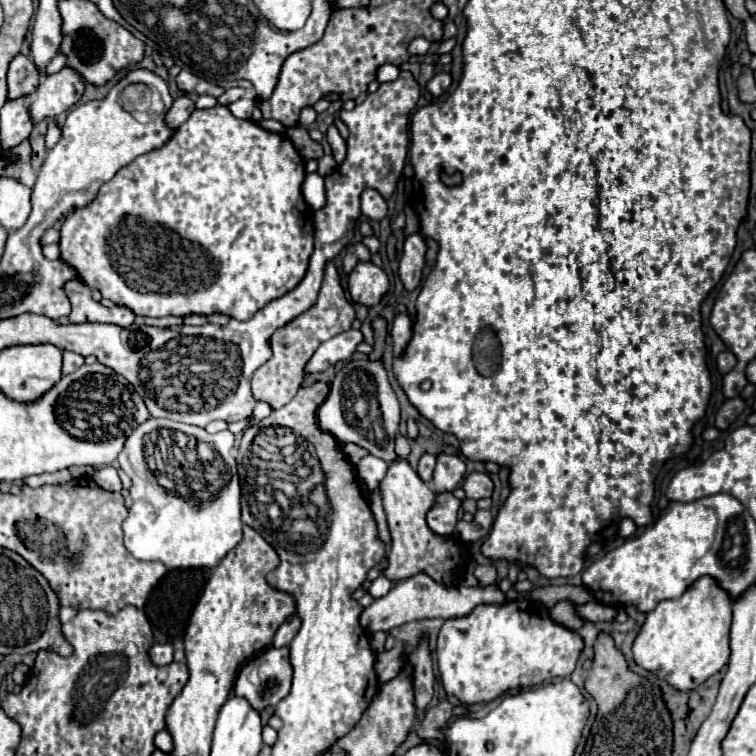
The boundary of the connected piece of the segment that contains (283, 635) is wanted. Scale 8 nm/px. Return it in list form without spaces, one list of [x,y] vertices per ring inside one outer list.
[[[293,614],[291,618],[287,618],[287,620],[285,620],[285,622],[279,626],[279,630],[277,630],[277,634],[275,634],[273,644],[275,644],[277,648],[287,646],[287,644],[293,640],[293,636],[297,634],[299,626],[301,626],[301,618],[299,618],[297,614]]]

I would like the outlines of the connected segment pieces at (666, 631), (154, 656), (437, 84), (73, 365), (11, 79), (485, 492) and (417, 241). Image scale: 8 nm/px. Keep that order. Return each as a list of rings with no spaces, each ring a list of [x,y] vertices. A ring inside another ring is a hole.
[[[701,576],[677,600],[663,600],[647,614],[633,642],[635,662],[665,678],[677,690],[691,690],[703,684],[729,660],[731,606],[733,600],[719,586],[719,580]]]
[[[153,644],[151,648],[151,662],[155,662],[157,666],[165,666],[173,662],[173,646],[171,644]]]
[[[439,72],[439,74],[435,74],[435,76],[429,80],[427,90],[429,90],[433,96],[441,96],[441,92],[445,92],[449,86],[451,86],[451,74],[449,74],[449,72]]]
[[[63,352],[63,374],[71,374],[75,372],[79,366],[83,366],[83,356],[75,354],[75,352]]]
[[[17,54],[7,72],[7,84],[9,84],[9,98],[19,98],[19,94],[31,94],[39,82],[39,72],[31,60],[31,56]]]
[[[473,472],[465,478],[465,484],[463,484],[463,490],[465,490],[465,496],[467,498],[473,498],[473,500],[479,500],[479,498],[487,498],[491,496],[493,492],[493,482],[487,474],[483,472]]]
[[[415,232],[405,240],[405,250],[399,264],[399,278],[407,290],[415,290],[421,282],[425,252],[427,252],[427,244],[421,232]]]

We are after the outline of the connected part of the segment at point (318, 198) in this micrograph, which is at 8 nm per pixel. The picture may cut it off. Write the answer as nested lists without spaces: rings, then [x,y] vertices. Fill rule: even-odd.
[[[317,172],[305,176],[305,182],[303,182],[301,190],[303,190],[303,198],[305,198],[305,202],[307,202],[313,210],[319,210],[319,208],[325,204],[323,178],[321,178]]]

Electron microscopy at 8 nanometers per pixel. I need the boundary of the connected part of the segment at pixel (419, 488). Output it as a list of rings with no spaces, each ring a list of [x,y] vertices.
[[[395,460],[393,464],[389,464],[389,470],[381,480],[379,488],[387,514],[387,526],[391,532],[391,548],[387,554],[387,566],[383,570],[383,576],[387,576],[391,582],[401,582],[405,578],[411,578],[413,574],[425,572],[443,586],[455,586],[467,570],[469,556],[463,544],[457,542],[457,538],[435,534],[427,526],[425,516],[435,500],[435,492],[431,490],[431,486],[417,476],[409,462]]]

